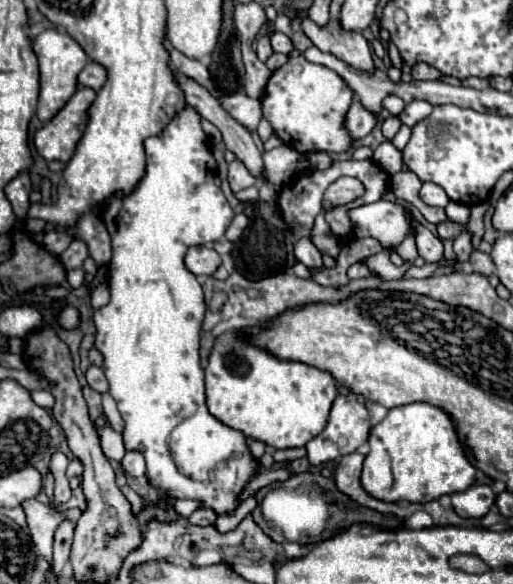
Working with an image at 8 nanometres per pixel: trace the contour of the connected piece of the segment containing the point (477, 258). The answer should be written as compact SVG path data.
M474 251L470 255L470 265L472 265L472 271L478 273L478 275L484 275L484 277L490 277L494 273L494 261L490 255L482 253L482 251Z

